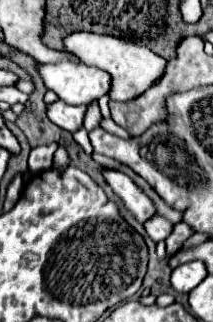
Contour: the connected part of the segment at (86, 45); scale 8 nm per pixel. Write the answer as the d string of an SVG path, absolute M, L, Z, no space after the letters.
M75 31L63 39L65 51L73 53L87 65L95 65L111 75L111 89L109 97L113 101L127 101L133 99L135 95L141 95L151 87L157 79L163 77L163 67L167 61L159 55L155 55L151 49L137 45L133 41L121 39L121 37L111 37L111 35L97 35L97 33L87 33L87 31Z

